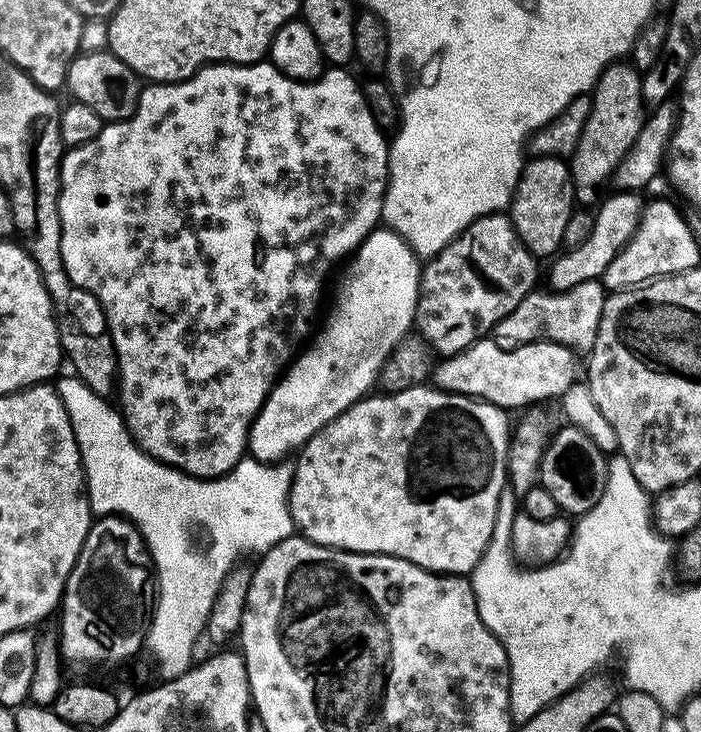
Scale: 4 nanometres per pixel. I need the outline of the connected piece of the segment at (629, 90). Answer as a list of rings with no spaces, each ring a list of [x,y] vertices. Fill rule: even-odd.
[[[617,62],[608,65],[596,80],[596,87],[590,95],[590,118],[586,118],[586,126],[582,126],[582,138],[578,138],[578,146],[570,158],[572,185],[576,191],[576,203],[580,206],[592,206],[601,199],[600,191],[604,184],[606,188],[622,158],[626,158],[626,154],[634,146],[646,119],[642,76],[631,63]]]

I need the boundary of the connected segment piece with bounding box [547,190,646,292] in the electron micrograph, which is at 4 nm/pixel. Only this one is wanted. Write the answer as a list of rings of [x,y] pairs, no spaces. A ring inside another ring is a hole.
[[[616,190],[611,194],[613,196],[608,201],[605,199],[595,209],[596,224],[592,228],[590,238],[586,238],[586,242],[582,242],[582,246],[569,248],[551,261],[551,264],[553,264],[552,269],[548,272],[547,284],[551,291],[565,292],[582,282],[600,280],[610,262],[614,262],[618,253],[631,241],[636,228],[640,224],[640,216],[643,214],[646,205],[645,201],[640,201],[641,197],[634,192]]]

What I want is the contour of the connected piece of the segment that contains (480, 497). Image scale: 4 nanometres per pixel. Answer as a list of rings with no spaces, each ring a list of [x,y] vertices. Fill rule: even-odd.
[[[421,386],[389,392],[369,394],[352,404],[338,418],[334,418],[318,434],[314,434],[299,449],[294,460],[292,489],[289,492],[289,510],[299,535],[327,548],[343,548],[345,552],[375,552],[382,556],[397,556],[419,568],[446,576],[467,577],[489,551],[494,540],[494,518],[498,514],[498,502],[505,495],[508,479],[508,445],[510,443],[509,413],[503,408],[475,400],[473,396],[459,396],[435,386]]]

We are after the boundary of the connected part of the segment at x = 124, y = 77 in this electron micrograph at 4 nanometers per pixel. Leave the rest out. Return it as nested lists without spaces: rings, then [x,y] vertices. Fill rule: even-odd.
[[[111,50],[81,51],[68,67],[66,92],[72,95],[69,97],[75,103],[90,106],[90,110],[94,110],[94,114],[98,114],[104,122],[129,120],[136,112],[141,91],[141,77]]]

